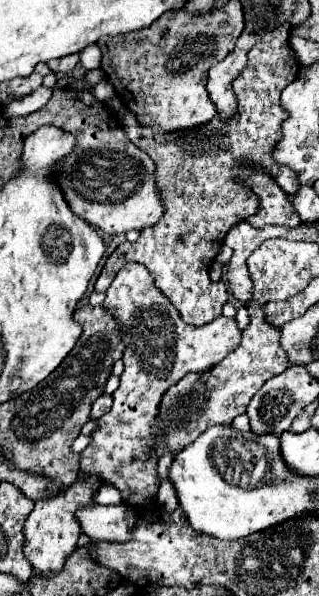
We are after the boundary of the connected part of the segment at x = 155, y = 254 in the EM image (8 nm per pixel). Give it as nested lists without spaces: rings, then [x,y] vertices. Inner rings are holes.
[[[282,23],[250,49],[248,65],[236,79],[234,93],[238,107],[230,119],[216,115],[209,123],[193,130],[152,133],[150,127],[142,127],[142,123],[134,119],[134,113],[126,111],[122,115],[126,137],[156,163],[156,183],[166,205],[166,215],[156,227],[144,229],[138,241],[124,241],[108,257],[94,285],[96,293],[104,293],[110,287],[116,271],[122,269],[124,263],[136,261],[150,271],[158,289],[178,307],[186,323],[204,325],[222,313],[222,305],[228,301],[228,289],[224,281],[214,283],[208,277],[210,265],[230,227],[254,215],[259,207],[257,196],[238,181],[238,167],[262,169],[274,177],[282,191],[289,195],[296,191],[294,173],[270,159],[280,139],[280,123],[286,119],[280,107],[280,93],[296,79],[300,69],[288,39],[290,23]]]

